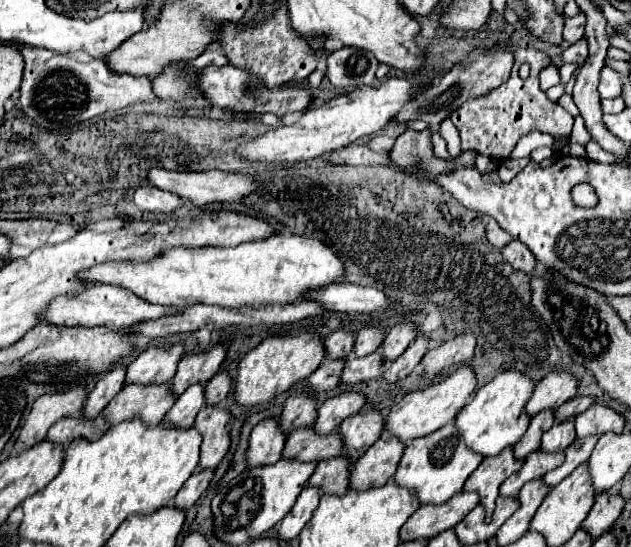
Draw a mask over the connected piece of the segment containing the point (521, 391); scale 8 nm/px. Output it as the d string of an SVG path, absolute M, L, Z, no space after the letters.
M518 371L498 373L490 383L480 387L474 393L472 401L462 407L462 411L454 421L462 437L466 439L466 445L484 457L498 455L504 447L516 445L520 437L526 433L530 423L530 415L526 413L526 403L534 387L536 383L528 375Z

